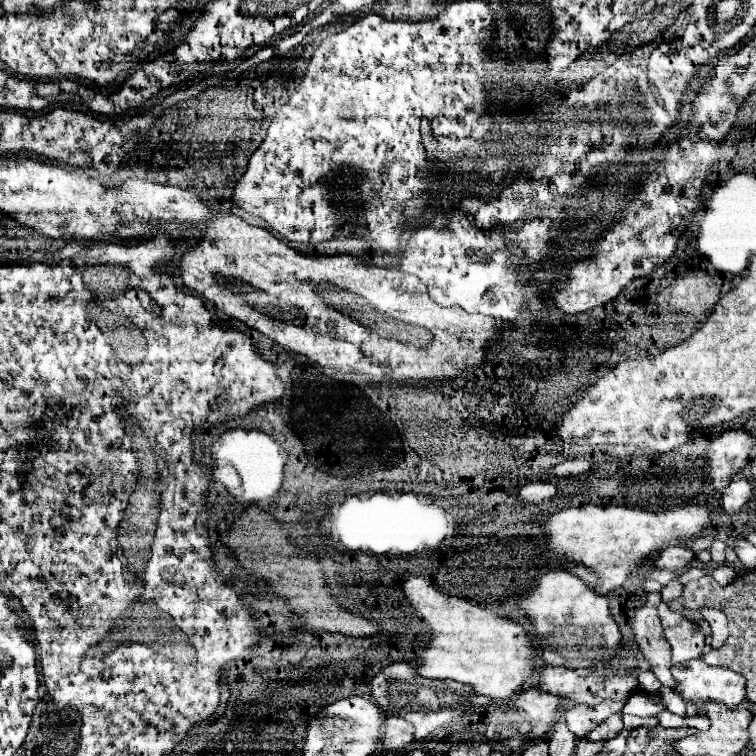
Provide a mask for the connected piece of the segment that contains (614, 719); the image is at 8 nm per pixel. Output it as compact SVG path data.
M613 714L608 718L598 725L596 730L592 730L588 734L590 740L610 740L610 738L614 738L622 730L622 718L620 718L620 714Z

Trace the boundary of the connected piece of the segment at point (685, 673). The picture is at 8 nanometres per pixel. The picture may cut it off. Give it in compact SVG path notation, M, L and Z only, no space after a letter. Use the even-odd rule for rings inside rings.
M688 660L684 664L674 664L670 672L676 678L674 692L686 702L716 700L734 708L746 698L746 680L728 668L708 666L702 660Z

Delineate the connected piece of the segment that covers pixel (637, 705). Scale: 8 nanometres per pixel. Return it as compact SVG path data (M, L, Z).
M634 692L624 706L624 714L634 714L634 716L654 716L656 712L660 712L664 706L660 704L654 704L650 700L650 696L646 692Z

